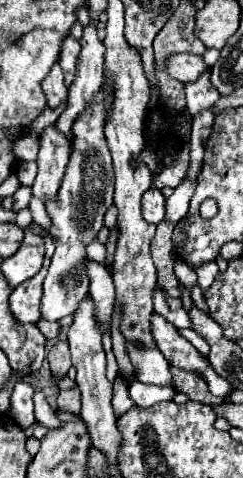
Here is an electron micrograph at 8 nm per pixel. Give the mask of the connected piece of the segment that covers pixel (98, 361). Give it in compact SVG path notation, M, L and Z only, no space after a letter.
M87 296L79 308L75 310L75 320L69 328L67 334L69 340L69 348L71 348L71 360L73 366L77 368L77 386L81 390L81 418L87 424L87 432L91 436L91 444L99 450L105 452L105 456L109 458L109 462L117 462L117 452L119 452L119 444L121 444L121 434L117 430L117 416L111 408L111 396L113 396L113 384L105 378L105 352L101 346L101 332L99 332L99 324L95 320L95 308L93 308L93 298Z

